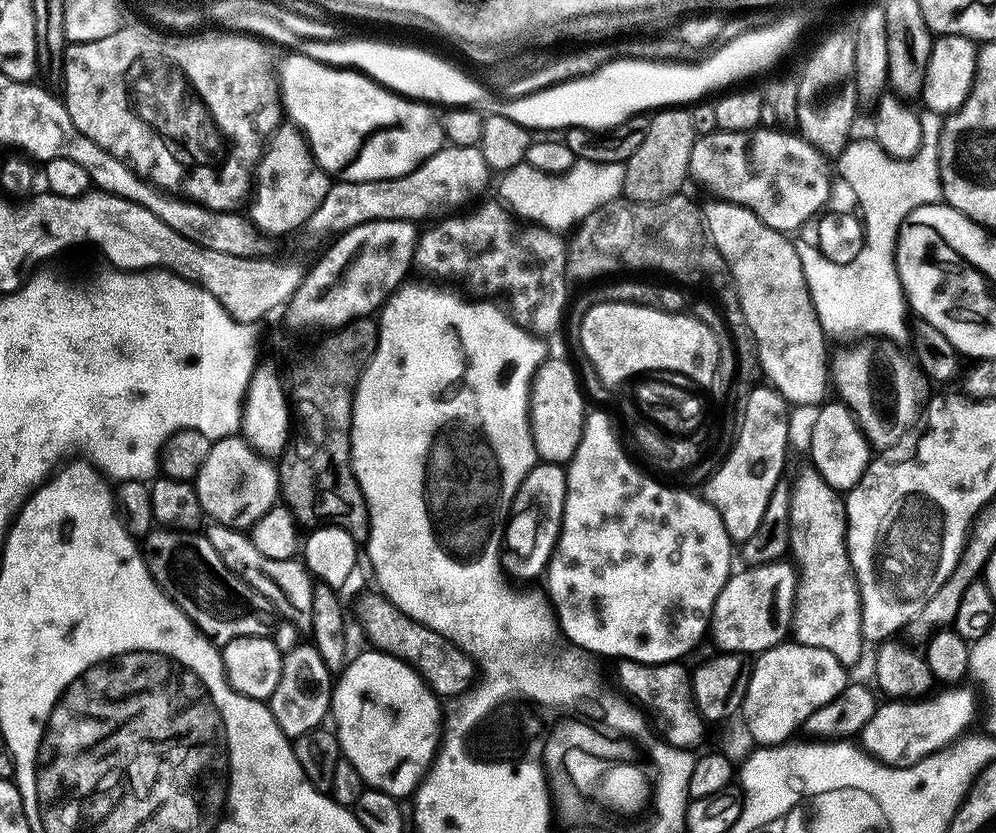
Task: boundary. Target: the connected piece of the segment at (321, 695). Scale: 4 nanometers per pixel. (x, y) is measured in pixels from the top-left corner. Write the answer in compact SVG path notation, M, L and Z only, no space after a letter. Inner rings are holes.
M302 642L294 650L284 653L282 678L270 701L270 707L278 726L285 736L295 738L321 727L330 716L334 674L329 671L322 654L308 642Z

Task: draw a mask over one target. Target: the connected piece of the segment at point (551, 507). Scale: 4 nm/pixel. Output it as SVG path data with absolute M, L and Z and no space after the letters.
M538 462L528 471L516 492L515 511L509 516L508 527L504 530L503 547L507 551L509 548L512 552L521 552L525 556L524 568L532 576L539 572L541 575L542 566L548 564L556 550L566 506L567 477L565 465Z

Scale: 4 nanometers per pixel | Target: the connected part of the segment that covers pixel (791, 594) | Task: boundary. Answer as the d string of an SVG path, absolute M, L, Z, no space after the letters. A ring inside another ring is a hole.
M791 563L758 564L733 571L726 586L722 586L722 594L714 602L714 610L710 621L710 634L716 638L720 652L738 652L741 654L759 654L768 648L781 643L791 633L792 618L796 614L796 584L798 572Z

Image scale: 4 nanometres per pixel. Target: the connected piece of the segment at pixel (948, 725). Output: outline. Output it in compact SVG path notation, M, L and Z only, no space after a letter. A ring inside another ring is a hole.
M948 686L937 696L892 698L881 703L874 718L866 722L858 740L864 751L891 768L909 768L935 752L955 744L969 731L976 716L976 696L965 686Z

